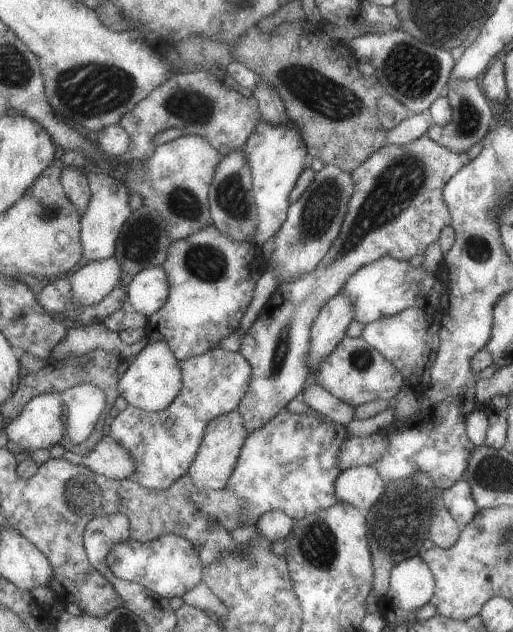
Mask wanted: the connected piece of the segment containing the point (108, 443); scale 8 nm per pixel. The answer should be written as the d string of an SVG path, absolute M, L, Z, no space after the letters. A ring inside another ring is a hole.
M111 433L102 436L102 440L87 455L81 456L68 451L65 459L74 464L90 467L98 474L103 474L112 480L131 479L137 471L137 462L131 452L124 448Z

